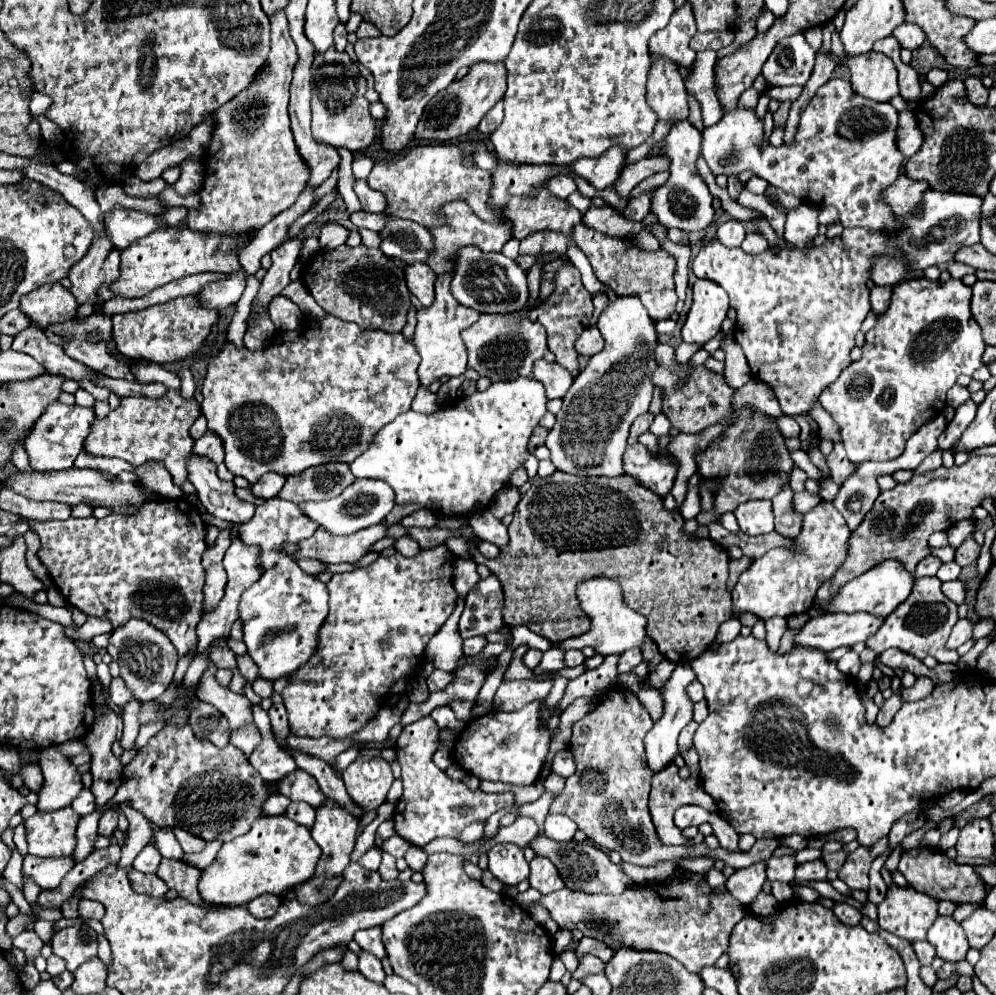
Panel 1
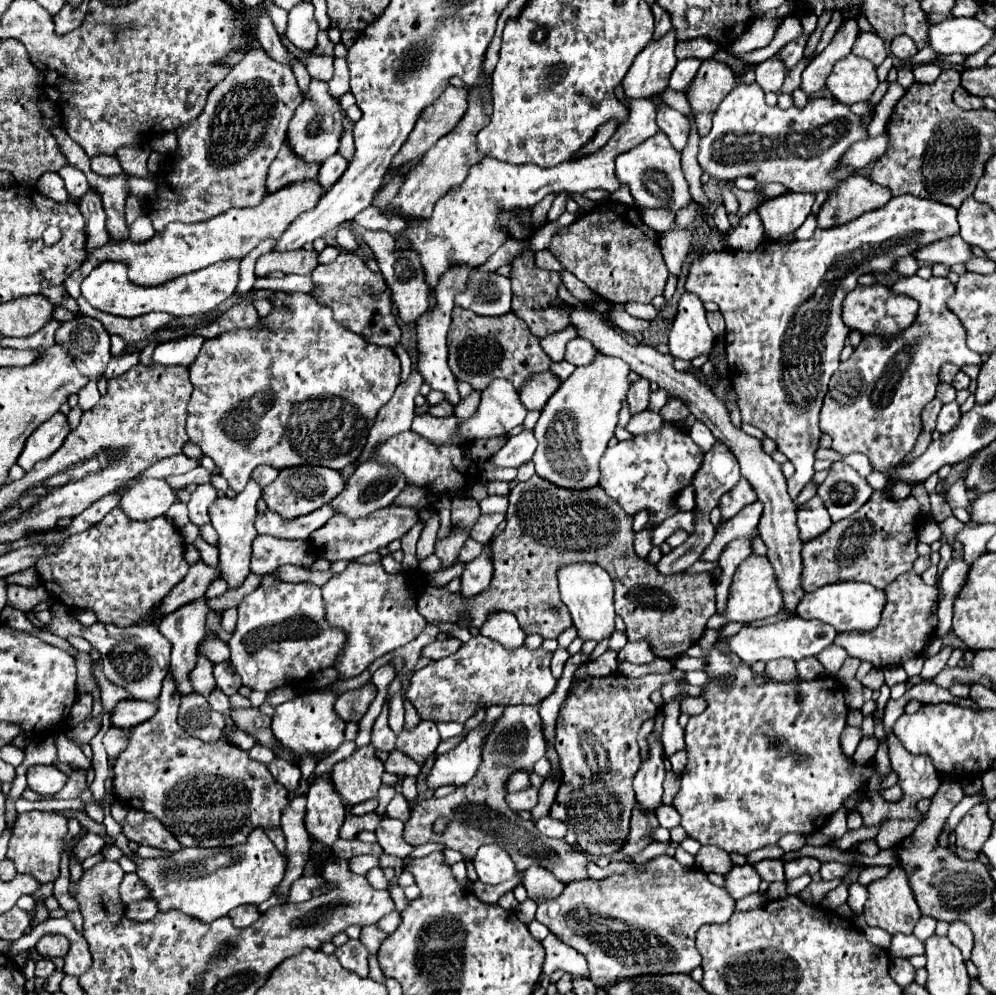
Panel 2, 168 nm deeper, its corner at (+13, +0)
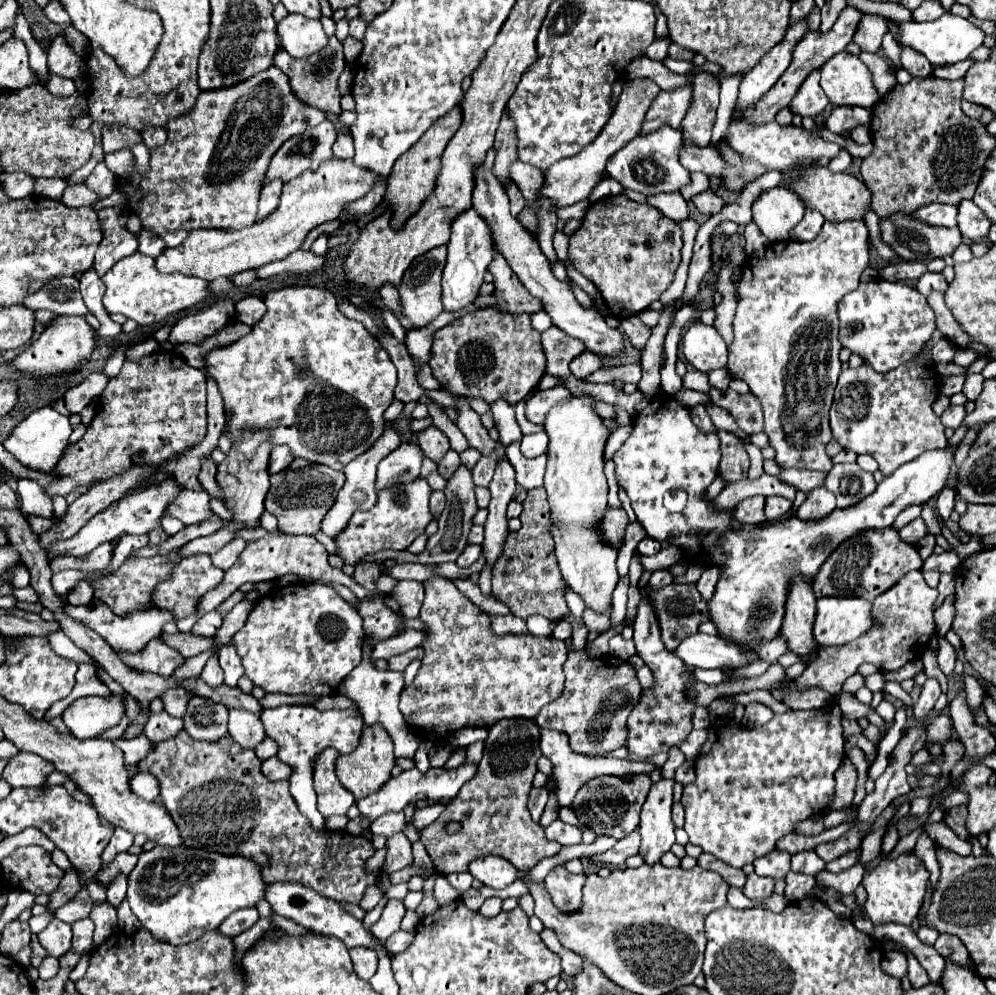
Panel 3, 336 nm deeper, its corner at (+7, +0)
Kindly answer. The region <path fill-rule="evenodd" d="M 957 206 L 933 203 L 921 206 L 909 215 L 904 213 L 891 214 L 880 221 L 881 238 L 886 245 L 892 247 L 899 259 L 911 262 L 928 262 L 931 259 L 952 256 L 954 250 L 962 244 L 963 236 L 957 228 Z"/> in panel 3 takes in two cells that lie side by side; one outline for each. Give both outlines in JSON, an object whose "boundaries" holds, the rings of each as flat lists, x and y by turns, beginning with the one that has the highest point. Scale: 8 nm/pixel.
{"boundaries":[[[933,203,927,206,921,206,909,215,914,220,929,224,930,226,943,228,957,227,957,206]],[[904,213,891,214,889,218,880,221,881,238,886,245,892,247,893,252,898,254,899,259,911,262,928,262,931,259,952,256,954,250,962,244,963,236,957,227,943,228,930,226,914,220,910,215]]]}

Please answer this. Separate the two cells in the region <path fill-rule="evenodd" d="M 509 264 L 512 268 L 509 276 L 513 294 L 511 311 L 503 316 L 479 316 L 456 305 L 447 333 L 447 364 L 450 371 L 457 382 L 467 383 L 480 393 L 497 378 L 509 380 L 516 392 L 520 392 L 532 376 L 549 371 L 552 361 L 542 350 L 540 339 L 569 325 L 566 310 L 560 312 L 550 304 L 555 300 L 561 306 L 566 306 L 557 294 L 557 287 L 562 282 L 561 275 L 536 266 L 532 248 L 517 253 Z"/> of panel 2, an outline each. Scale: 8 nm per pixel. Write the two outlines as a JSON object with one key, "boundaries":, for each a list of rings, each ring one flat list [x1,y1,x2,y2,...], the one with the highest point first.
{"boundaries":[[[526,248,524,252,517,253,509,261,509,264,510,268,512,268,509,276,509,283,511,283,513,294,511,311,526,322,532,335,541,339,551,332,566,328,569,325,568,313,566,310,560,312,558,308,552,308,552,304,550,304,552,300,555,300,561,306,566,306,566,303,561,301,557,294,557,287,562,282,561,275,558,275,557,272,549,272,549,270,536,266,535,253,532,248]],[[453,308,452,323,447,333,447,364,457,382,467,383,483,392,495,379,509,380,516,392,535,374,549,371,552,364,542,350,540,339,533,336,526,322,509,311,503,316,479,316,467,308]]]}

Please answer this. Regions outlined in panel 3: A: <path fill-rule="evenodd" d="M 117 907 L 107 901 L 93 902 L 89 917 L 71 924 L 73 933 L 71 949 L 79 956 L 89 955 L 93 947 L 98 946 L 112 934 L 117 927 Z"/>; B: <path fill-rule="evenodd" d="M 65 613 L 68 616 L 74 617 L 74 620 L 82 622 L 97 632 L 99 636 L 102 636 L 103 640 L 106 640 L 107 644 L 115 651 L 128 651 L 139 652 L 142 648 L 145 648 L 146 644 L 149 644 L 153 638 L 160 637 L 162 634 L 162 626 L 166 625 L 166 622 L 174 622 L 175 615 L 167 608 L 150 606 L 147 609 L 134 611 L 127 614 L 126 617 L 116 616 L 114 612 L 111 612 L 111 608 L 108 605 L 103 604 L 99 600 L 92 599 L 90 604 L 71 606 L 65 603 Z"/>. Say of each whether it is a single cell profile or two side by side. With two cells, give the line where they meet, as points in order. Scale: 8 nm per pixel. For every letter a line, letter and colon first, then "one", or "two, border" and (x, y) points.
A: two, border (88, 917), (94, 925), (92, 933), (93, 946)
B: one

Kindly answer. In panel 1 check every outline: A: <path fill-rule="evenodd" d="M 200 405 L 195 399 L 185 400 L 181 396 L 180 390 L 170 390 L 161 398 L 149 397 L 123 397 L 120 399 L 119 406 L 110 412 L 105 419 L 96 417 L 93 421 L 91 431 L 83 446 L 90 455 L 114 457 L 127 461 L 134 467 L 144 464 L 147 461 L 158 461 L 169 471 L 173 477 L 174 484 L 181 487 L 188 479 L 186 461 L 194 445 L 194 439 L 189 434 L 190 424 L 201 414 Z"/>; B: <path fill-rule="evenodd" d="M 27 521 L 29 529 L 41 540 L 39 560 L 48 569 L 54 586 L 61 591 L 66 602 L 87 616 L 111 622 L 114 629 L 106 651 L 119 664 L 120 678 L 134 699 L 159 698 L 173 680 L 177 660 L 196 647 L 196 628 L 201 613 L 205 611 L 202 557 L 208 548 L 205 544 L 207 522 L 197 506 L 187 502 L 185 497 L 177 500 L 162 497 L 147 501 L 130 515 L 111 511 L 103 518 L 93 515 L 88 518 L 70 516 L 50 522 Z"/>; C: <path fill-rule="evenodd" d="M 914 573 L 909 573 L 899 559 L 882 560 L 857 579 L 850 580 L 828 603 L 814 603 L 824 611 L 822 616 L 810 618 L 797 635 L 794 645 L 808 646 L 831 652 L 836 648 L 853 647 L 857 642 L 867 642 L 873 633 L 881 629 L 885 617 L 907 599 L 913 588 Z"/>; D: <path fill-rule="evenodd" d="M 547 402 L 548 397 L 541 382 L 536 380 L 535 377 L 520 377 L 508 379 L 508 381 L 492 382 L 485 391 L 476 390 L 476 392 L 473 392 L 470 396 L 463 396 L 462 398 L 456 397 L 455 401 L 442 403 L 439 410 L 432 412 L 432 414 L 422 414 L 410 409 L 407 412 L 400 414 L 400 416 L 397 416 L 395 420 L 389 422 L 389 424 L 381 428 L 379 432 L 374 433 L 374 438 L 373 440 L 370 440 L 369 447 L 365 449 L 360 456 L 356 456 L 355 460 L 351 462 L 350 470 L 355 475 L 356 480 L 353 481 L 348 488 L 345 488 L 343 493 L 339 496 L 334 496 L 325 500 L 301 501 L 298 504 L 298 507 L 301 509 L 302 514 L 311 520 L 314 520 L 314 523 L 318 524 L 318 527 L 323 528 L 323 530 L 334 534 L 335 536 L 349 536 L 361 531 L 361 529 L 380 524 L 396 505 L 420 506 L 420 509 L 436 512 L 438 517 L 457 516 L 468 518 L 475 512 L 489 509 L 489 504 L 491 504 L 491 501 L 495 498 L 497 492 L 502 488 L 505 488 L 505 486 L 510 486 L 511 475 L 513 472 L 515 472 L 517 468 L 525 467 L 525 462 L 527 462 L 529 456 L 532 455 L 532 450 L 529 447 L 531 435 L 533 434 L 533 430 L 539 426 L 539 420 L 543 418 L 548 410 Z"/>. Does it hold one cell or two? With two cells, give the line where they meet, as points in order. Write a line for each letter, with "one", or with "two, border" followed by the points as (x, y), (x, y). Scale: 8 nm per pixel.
A: one
B: two, border (114, 628), (131, 618), (144, 619), (158, 627), (167, 636), (179, 657)
C: two, border (824, 613), (863, 610), (884, 617)
D: two, border (356, 478), (382, 479), (393, 491), (393, 503), (395, 505)

